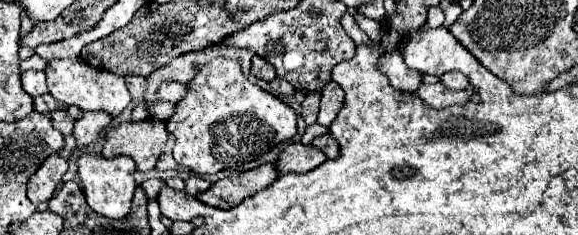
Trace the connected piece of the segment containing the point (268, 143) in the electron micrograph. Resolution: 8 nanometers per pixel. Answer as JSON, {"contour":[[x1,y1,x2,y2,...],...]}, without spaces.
{"contour":[[224,57,204,65,188,83,188,93,176,103,166,127,176,137,172,147,176,163,196,175,214,175,254,161,276,145,290,141,298,131,294,109,250,83,240,63]]}

